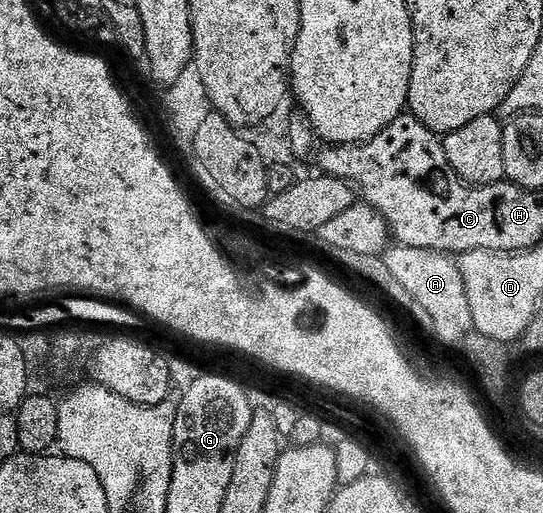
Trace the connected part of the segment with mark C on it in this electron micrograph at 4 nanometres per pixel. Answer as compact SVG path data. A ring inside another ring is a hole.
M409 113L399 115L379 135L372 137L367 143L343 143L327 146L325 149L327 151L318 159L319 165L322 166L321 174L330 175L349 184L365 202L386 219L391 236L401 246L419 247L422 250L447 255L461 255L468 251L514 251L514 245L516 245L514 239L502 237L496 231L492 209L488 203L490 199L486 197L486 191L476 190L474 185L463 181L458 176L447 161L439 136L429 131L415 115ZM430 147L435 147L434 163L425 163L422 155L428 154Z

